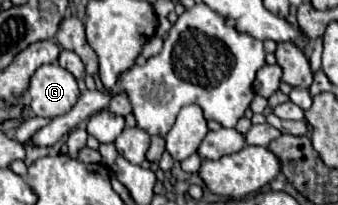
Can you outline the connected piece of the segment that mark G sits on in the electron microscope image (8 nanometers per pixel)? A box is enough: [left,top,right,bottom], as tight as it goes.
[29,64,79,118]

